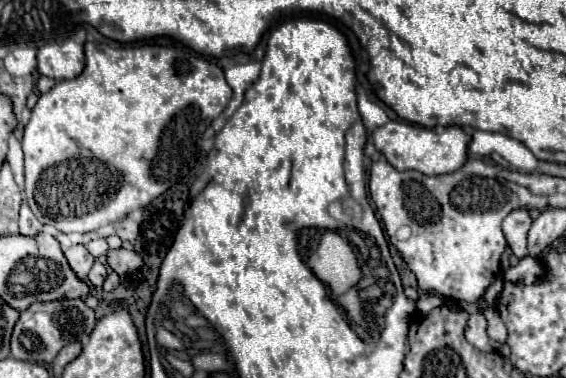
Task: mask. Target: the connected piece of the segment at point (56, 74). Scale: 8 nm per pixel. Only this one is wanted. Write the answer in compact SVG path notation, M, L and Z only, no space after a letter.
M81 28L63 41L42 46L38 50L38 72L56 82L76 78L84 70L85 42L86 31Z

